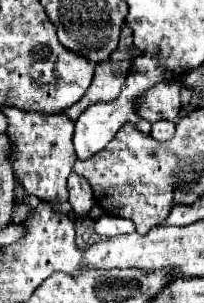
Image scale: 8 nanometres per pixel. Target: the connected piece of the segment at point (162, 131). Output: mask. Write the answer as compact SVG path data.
M155 122L153 124L153 130L151 130L151 136L155 138L155 140L169 140L169 138L173 138L173 134L175 134L175 124L173 122Z

